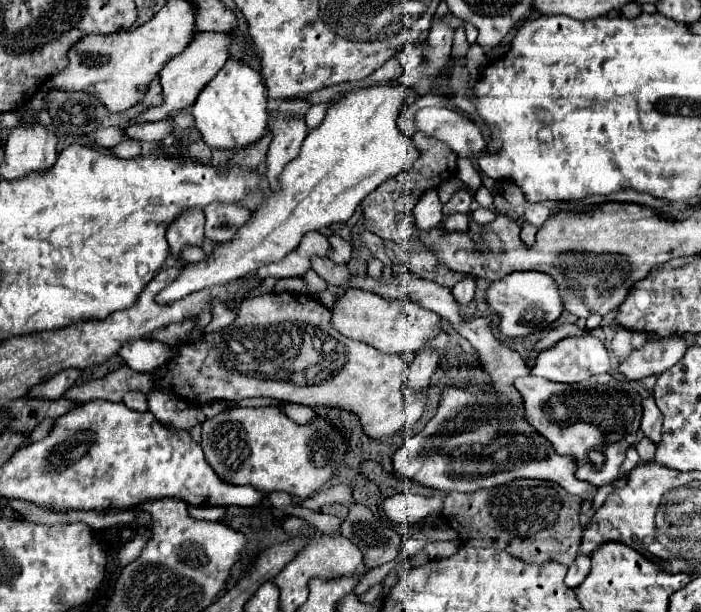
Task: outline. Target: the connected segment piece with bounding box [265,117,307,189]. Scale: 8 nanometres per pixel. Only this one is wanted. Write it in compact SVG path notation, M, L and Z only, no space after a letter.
M283 117L283 123L271 123L273 139L267 151L267 179L271 189L277 189L277 175L283 167L299 155L299 147L307 137L307 125L303 117Z

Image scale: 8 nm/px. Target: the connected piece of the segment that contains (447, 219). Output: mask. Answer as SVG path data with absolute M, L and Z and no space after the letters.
M449 213L441 219L441 227L447 231L447 233L453 233L453 231L461 231L465 233L469 229L469 217L465 213Z

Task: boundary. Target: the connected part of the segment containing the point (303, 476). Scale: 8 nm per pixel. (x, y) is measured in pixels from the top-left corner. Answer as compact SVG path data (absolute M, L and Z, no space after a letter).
M235 407L209 417L201 427L201 447L207 463L215 469L221 481L229 485L253 485L263 493L285 491L301 499L311 497L325 481L329 481L337 473L337 469L345 461L345 439L323 417L317 417L317 421L309 425L299 425L275 407Z

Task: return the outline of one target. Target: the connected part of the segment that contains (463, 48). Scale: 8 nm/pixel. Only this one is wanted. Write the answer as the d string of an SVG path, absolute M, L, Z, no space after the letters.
M464 23L455 31L451 56L454 60L466 57L470 44L466 40Z

